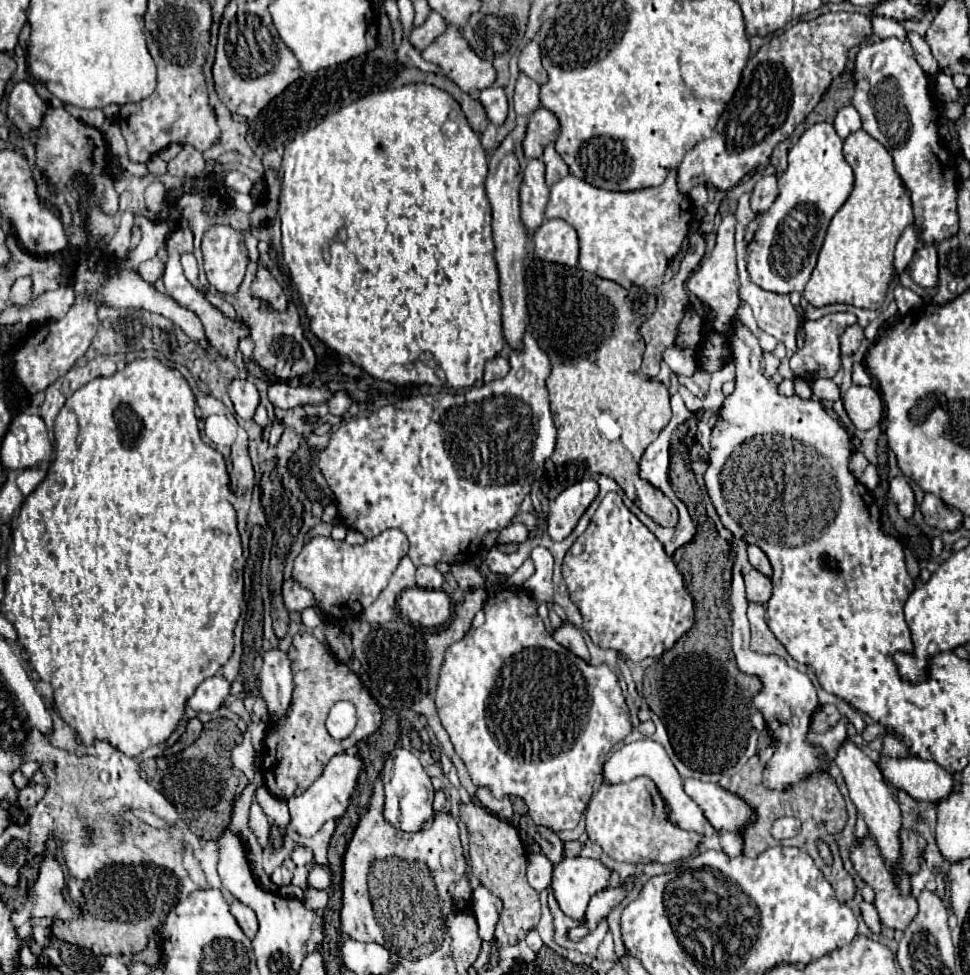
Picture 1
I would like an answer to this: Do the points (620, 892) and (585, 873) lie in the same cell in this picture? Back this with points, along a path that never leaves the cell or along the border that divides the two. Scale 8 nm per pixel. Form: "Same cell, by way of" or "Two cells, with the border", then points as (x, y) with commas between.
Two cells, with the border (581, 922), (585, 921), (585, 914), (590, 899), (596, 893), (600, 893), (600, 891), (603, 891), (604, 889), (607, 889), (609, 887)

